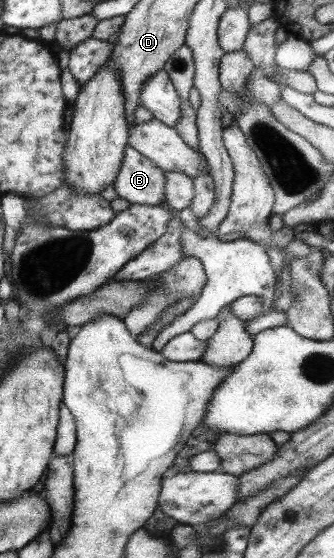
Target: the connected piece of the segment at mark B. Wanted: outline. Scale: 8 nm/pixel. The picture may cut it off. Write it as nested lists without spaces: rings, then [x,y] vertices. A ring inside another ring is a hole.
[[[127,146],[112,187],[130,204],[160,206],[165,201],[164,173],[153,161]]]

